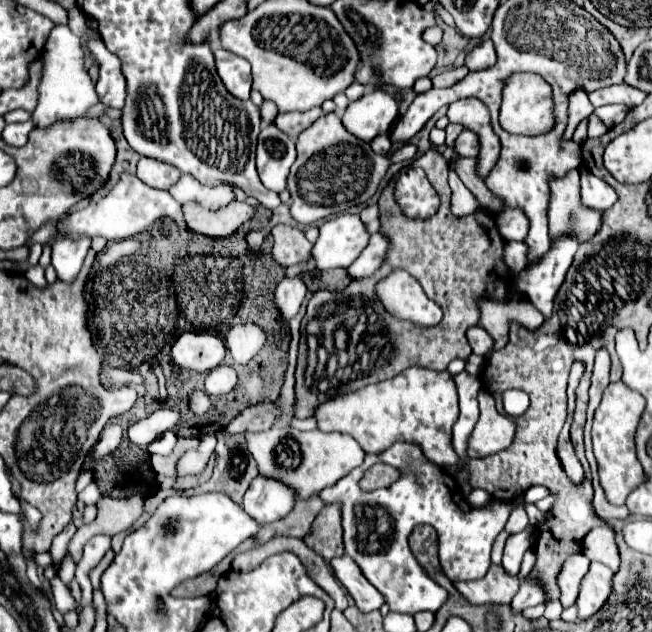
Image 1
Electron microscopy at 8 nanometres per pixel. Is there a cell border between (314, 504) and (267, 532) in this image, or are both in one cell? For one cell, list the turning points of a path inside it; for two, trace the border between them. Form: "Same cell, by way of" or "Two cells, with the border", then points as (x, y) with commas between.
Same cell, by way of (291, 521)

